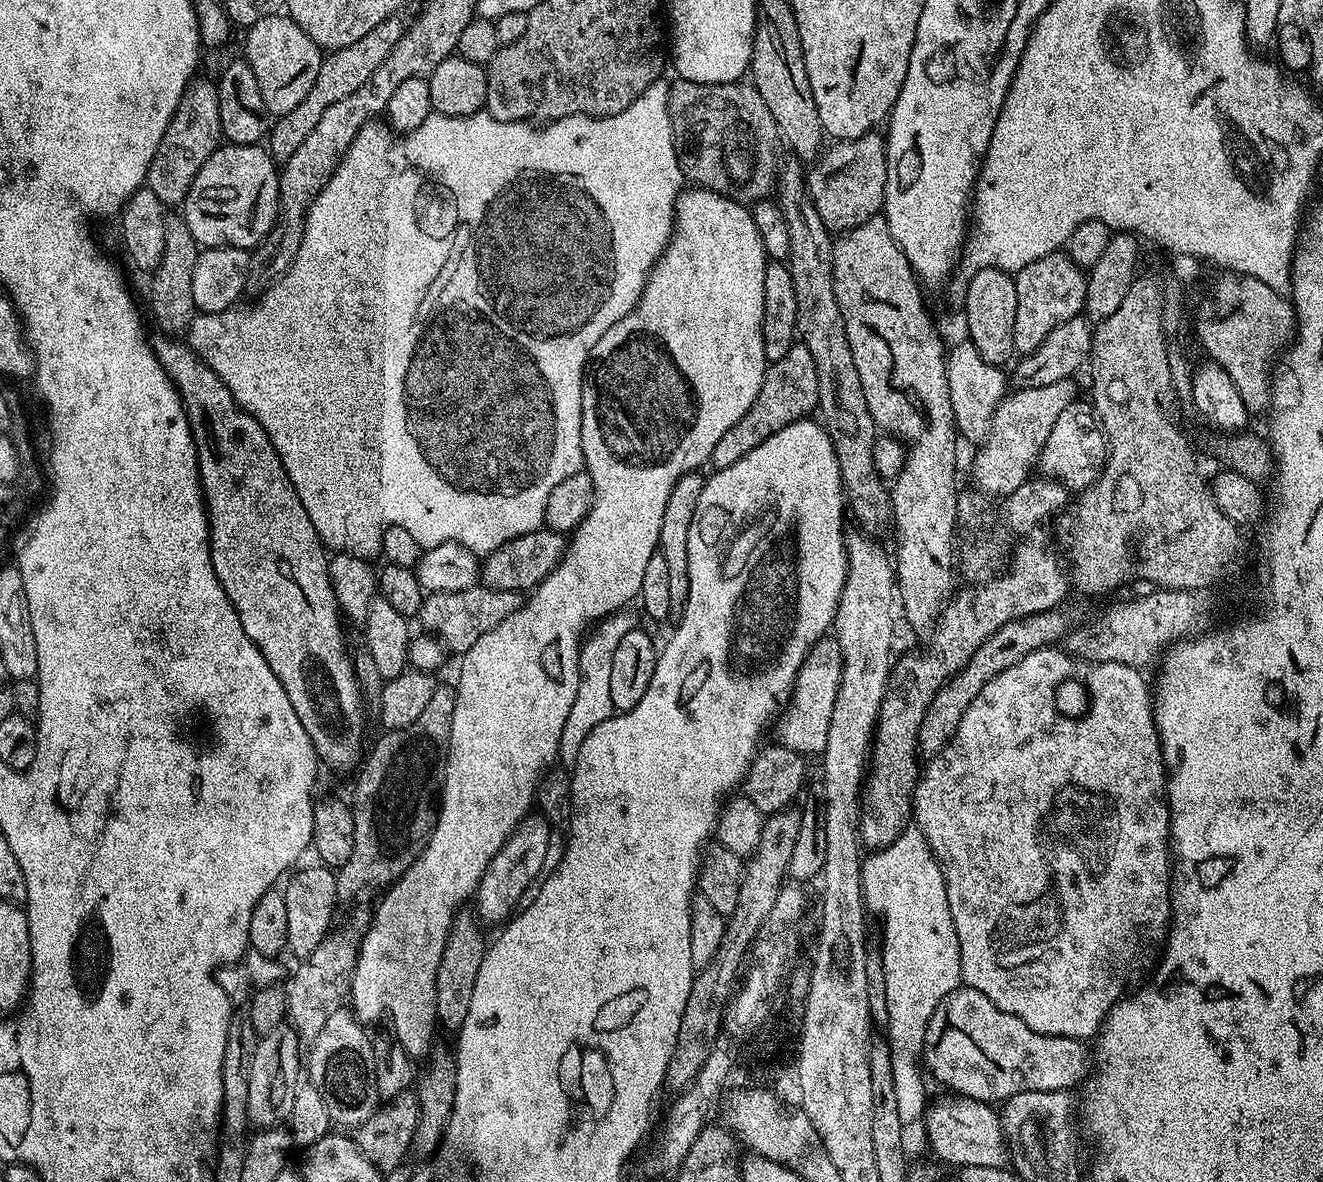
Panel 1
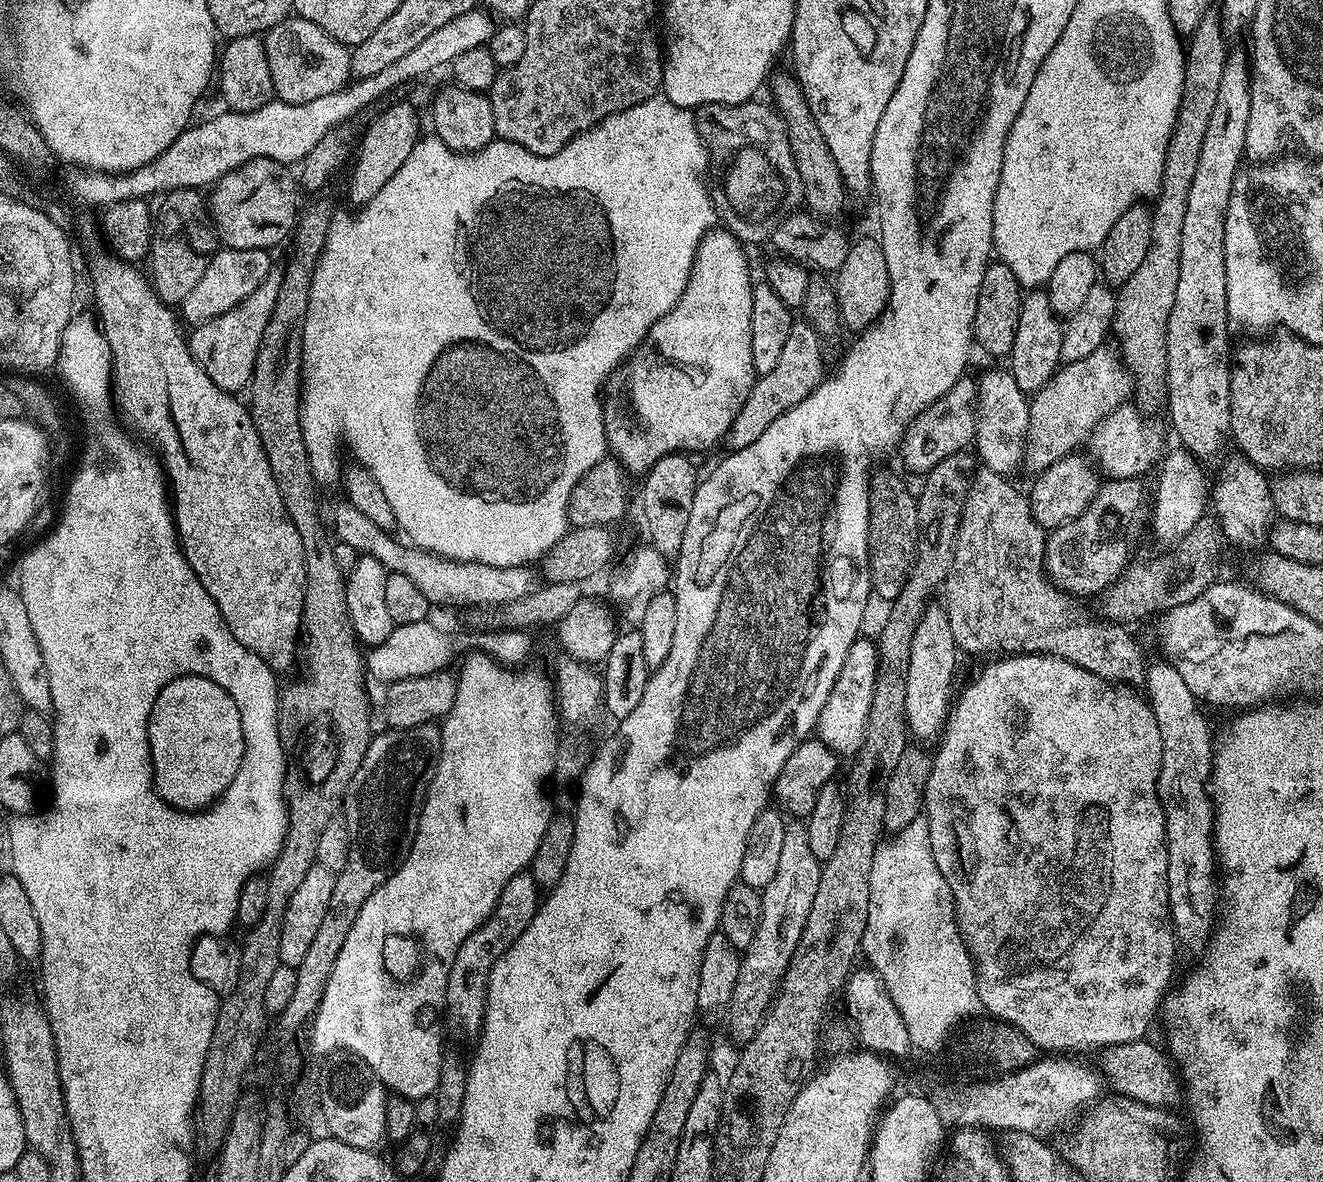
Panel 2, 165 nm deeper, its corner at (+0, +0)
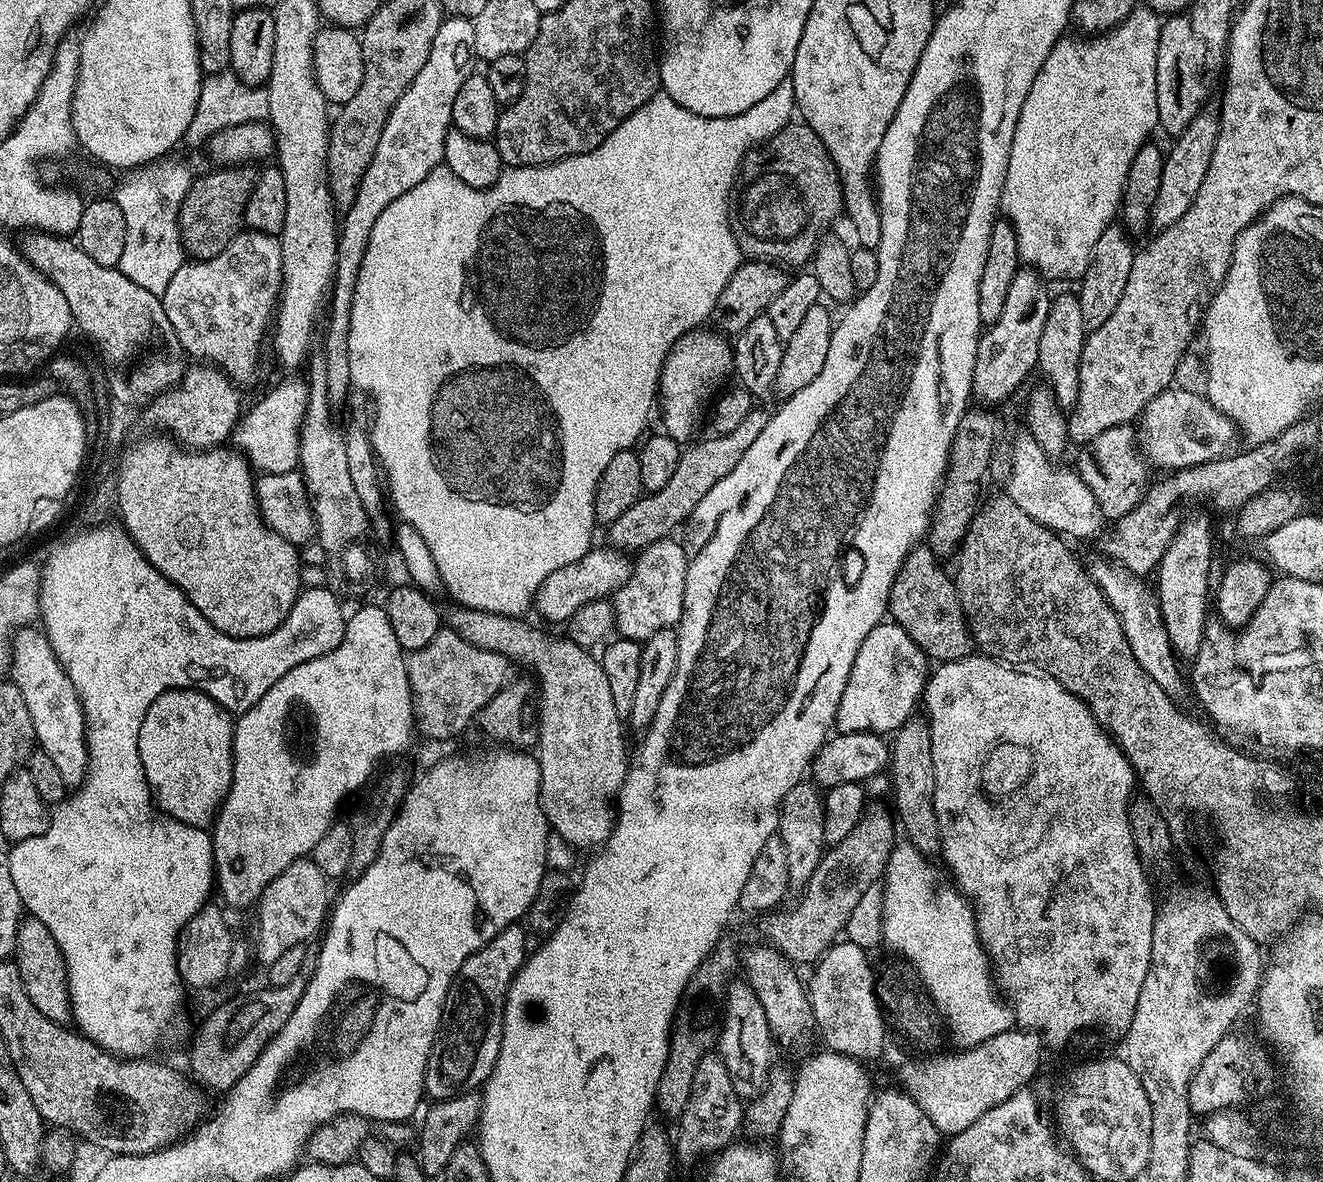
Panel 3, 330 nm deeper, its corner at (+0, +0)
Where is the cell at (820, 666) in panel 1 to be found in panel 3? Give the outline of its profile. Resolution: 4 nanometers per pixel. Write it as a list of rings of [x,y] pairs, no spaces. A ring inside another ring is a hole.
[[[895,622],[874,626],[862,646],[858,646],[858,654],[854,654],[854,666],[838,702],[835,727],[841,732],[874,732],[883,737],[895,734],[906,721],[913,719],[912,711],[921,703],[929,675],[928,655],[902,626]]]

